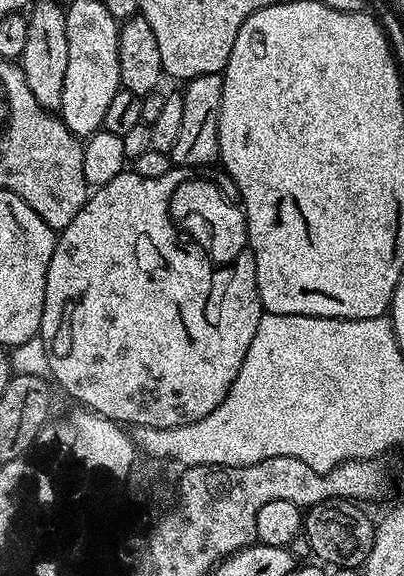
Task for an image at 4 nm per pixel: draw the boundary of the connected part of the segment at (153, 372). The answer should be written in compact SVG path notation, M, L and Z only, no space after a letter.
M171 168L164 176L145 178L133 172L123 172L116 180L108 180L108 184L97 187L87 197L84 208L76 212L76 220L68 224L58 235L52 252L52 260L48 264L48 276L44 288L44 312L42 313L42 329L40 337L44 340L50 365L49 377L66 394L75 398L79 407L92 410L94 413L112 419L113 422L132 426L151 426L152 428L176 428L184 424L192 424L196 420L204 420L228 396L236 376L240 372L240 364L244 364L244 356L248 356L248 348L252 344L252 336L256 336L256 324L260 324L264 313L260 292L256 284L256 260L254 255L243 252L229 266L215 265L201 249L185 250L178 243L179 231L170 217L170 201L172 192L188 177L182 168Z

